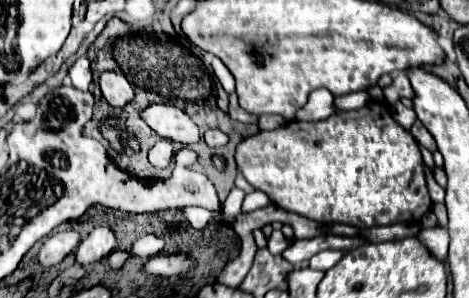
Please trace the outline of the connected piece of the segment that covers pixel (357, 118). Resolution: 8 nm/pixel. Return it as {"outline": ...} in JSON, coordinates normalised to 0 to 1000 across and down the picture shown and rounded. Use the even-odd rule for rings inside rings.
{"outline":[[[785,342],[776,362],[768,369],[746,369],[746,376],[725,376],[725,383],[712,383],[695,403],[682,403],[682,409],[640,409],[640,403],[623,403],[614,409],[610,423],[601,430],[588,430],[588,436],[576,436],[576,443],[550,443],[533,463],[520,463],[507,490],[503,490],[503,510],[499,510],[499,530],[503,530],[503,557],[507,557],[507,577],[554,644],[563,644],[580,685],[588,685],[593,698],[601,705],[614,705],[614,711],[631,711],[640,725],[652,725],[661,738],[674,738],[682,752],[712,752],[712,745],[725,745],[725,752],[742,752],[742,758],[759,758],[768,772],[776,765],[793,765],[793,758],[819,758],[819,752],[844,752],[844,745],[896,745],[900,725],[921,698],[921,678],[917,678],[917,658],[913,658],[913,638],[908,638],[908,604],[904,604],[904,577],[900,577],[900,523],[896,523],[896,503],[891,503],[891,483],[887,470],[878,463],[874,443],[866,443],[861,430],[853,430],[853,416],[844,416],[836,403],[836,376],[827,362],[827,349],[819,342]]]}

